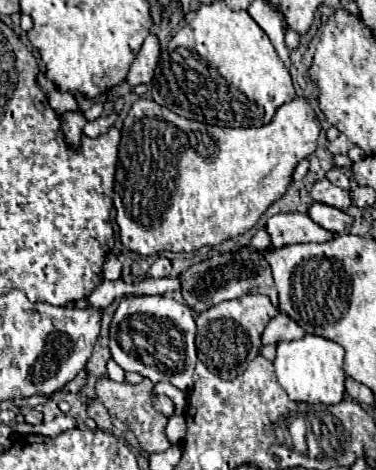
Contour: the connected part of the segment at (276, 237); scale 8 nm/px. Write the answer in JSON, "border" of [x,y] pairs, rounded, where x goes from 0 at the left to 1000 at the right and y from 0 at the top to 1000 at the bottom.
{"border":[[[816,453],[726,457],[705,483],[731,530],[779,517],[859,517],[886,509],[886,496],[843,479]]]}

